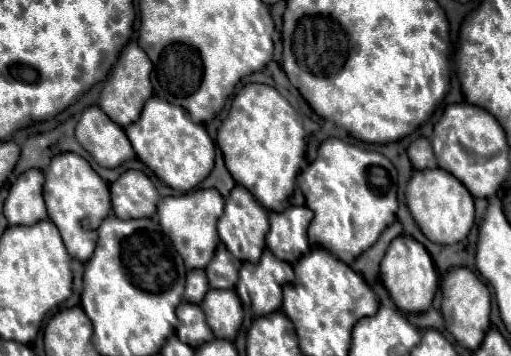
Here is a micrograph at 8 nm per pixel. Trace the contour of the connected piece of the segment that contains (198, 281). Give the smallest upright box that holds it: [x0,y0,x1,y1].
[183,269,209,305]

